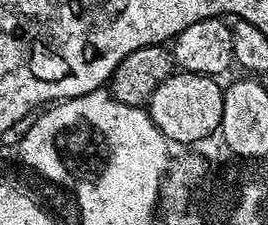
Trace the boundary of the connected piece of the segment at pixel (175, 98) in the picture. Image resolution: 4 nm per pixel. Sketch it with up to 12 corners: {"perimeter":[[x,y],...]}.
{"perimeter":[[203,73],[152,91],[152,123],[171,143],[219,132],[224,89]]}

